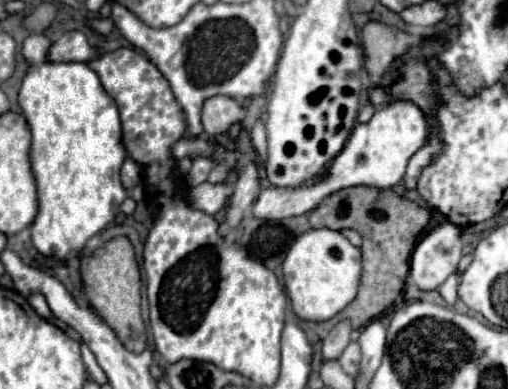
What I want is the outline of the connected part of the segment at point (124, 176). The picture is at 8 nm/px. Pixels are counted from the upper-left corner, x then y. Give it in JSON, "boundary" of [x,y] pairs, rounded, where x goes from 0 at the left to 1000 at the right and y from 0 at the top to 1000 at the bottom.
{"boundary":[[[250,406],[238,427],[238,468],[246,483],[258,483],[278,468],[278,432],[258,406]]]}

